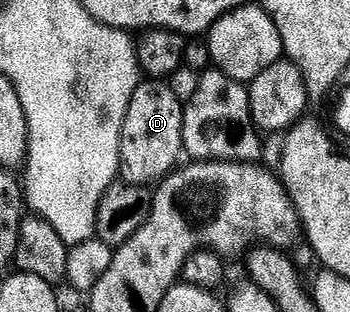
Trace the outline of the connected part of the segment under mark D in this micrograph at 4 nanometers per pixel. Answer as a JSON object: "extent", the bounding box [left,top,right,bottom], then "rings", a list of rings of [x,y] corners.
{"extent":[120,79,185,186],"rings":[[[145,79],[127,107],[121,136],[120,176],[128,184],[156,186],[178,168],[177,160],[183,157],[183,115],[185,106],[175,99],[168,83],[161,79]]]}

